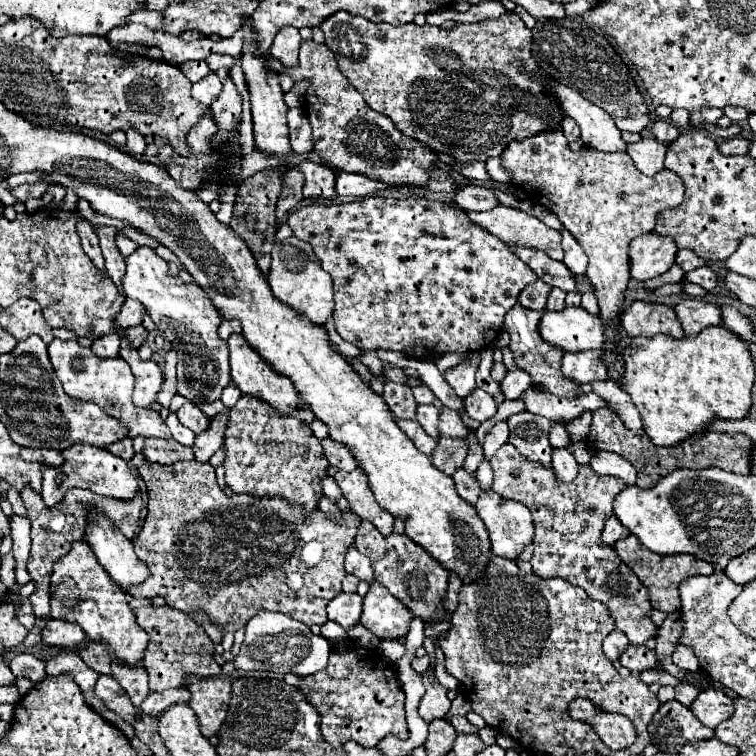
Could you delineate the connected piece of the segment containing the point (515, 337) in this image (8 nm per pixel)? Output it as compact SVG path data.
M514 305L506 313L506 327L508 327L508 333L510 333L510 349L516 357L516 365L532 377L534 385L540 385L540 387L548 389L550 393L554 393L558 397L574 399L574 397L580 395L580 385L576 381L568 381L562 375L560 363L562 363L564 351L560 351L556 347L550 347L550 343L542 341L542 335L540 335L540 329L538 329L540 319L542 319L542 311L530 311L530 309L524 309L522 305Z

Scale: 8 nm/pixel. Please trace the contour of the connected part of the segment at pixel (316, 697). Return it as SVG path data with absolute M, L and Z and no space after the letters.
M352 643L346 651L332 651L326 669L310 675L286 675L288 685L298 687L306 699L320 713L320 731L326 743L340 747L346 741L356 741L362 747L376 747L386 735L408 739L408 727L404 719L404 691L398 685L398 677L392 667L382 659L378 651L362 649Z

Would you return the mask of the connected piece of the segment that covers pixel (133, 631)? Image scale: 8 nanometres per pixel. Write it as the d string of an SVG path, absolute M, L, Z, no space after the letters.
M74 541L70 551L54 563L52 569L52 617L78 623L88 639L108 645L122 663L140 663L148 645L148 635L138 627L134 611L128 605L128 595L118 587L98 563L86 541Z

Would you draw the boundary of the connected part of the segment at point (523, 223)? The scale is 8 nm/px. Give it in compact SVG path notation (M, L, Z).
M498 205L492 211L484 213L466 213L470 221L486 229L488 233L500 237L506 243L522 243L522 247L534 247L538 251L544 251L556 261L562 261L562 235L550 227L546 227L540 219L534 215L528 215L524 211Z

